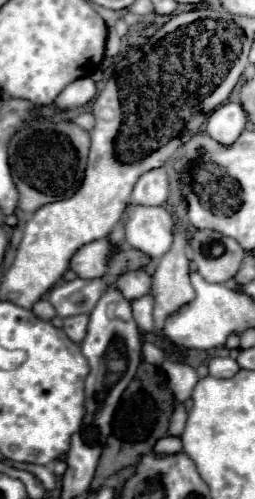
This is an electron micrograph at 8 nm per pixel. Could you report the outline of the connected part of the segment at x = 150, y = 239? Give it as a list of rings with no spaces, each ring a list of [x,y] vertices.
[[[128,206],[124,212],[126,242],[150,258],[164,256],[174,238],[174,218],[162,206]]]

